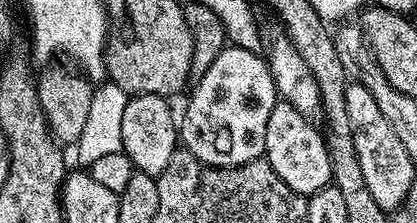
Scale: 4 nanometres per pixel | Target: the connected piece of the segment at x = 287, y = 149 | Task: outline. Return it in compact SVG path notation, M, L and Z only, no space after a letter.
M278 101L274 105L274 109L270 113L270 121L266 121L266 145L264 146L263 158L274 169L274 173L278 173L278 177L282 177L282 181L286 181L286 185L290 185L290 189L294 189L294 193L305 197L318 193L323 187L329 186L333 182L331 173L331 159L328 152L325 136L314 127L313 120L307 119L302 113L298 113L298 109L294 109L289 103Z

